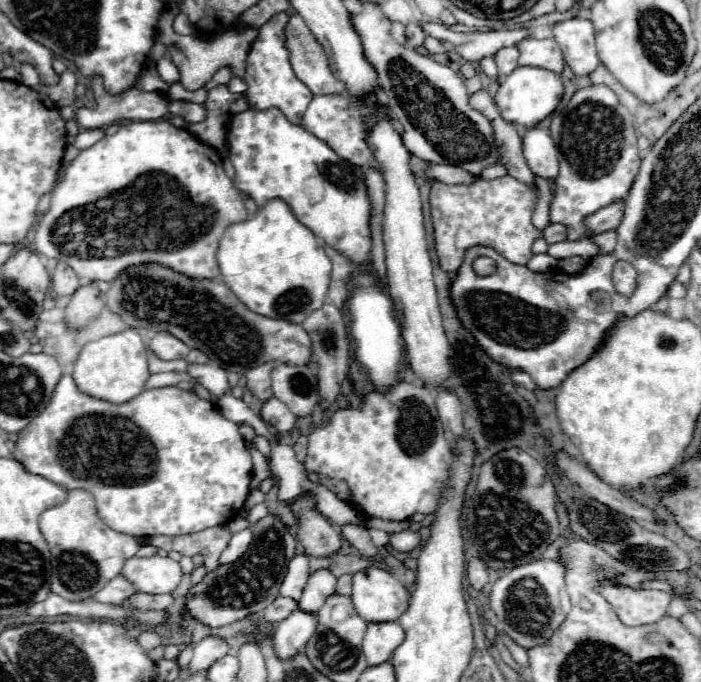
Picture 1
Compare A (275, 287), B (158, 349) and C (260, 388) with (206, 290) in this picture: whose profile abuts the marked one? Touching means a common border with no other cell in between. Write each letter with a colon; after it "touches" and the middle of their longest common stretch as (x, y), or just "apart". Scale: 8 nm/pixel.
A: touches (251, 309)
B: touches (176, 337)
C: touches (259, 365)

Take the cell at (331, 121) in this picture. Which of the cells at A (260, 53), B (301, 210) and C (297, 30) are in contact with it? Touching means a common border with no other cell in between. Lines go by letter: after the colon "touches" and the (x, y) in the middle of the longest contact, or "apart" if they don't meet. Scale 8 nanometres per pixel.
A: touches (305, 110)
B: touches (330, 147)
C: touches (329, 94)

